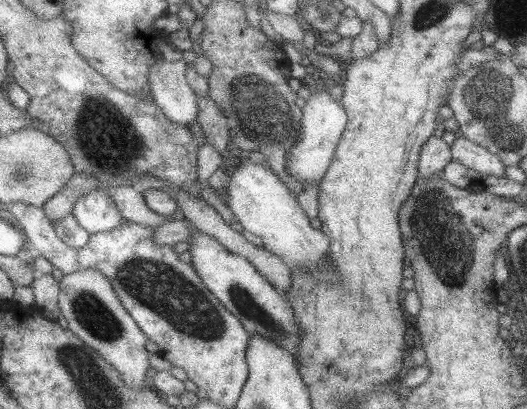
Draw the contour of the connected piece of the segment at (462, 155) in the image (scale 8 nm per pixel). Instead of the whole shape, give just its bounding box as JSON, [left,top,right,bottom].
[449,135,505,176]

